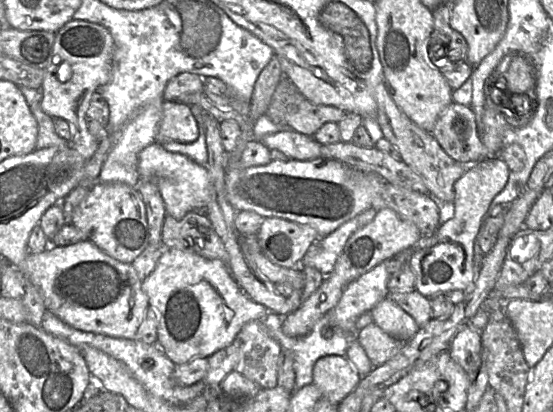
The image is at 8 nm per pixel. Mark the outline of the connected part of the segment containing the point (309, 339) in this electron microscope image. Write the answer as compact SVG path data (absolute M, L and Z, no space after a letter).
M327 312L316 322L313 329L304 336L287 336L281 328L269 330L270 335L280 343L282 349L293 355L296 389L313 383L313 368L320 358L329 355L345 356L351 340L356 336L349 336L334 326L332 330L330 324L329 313Z

